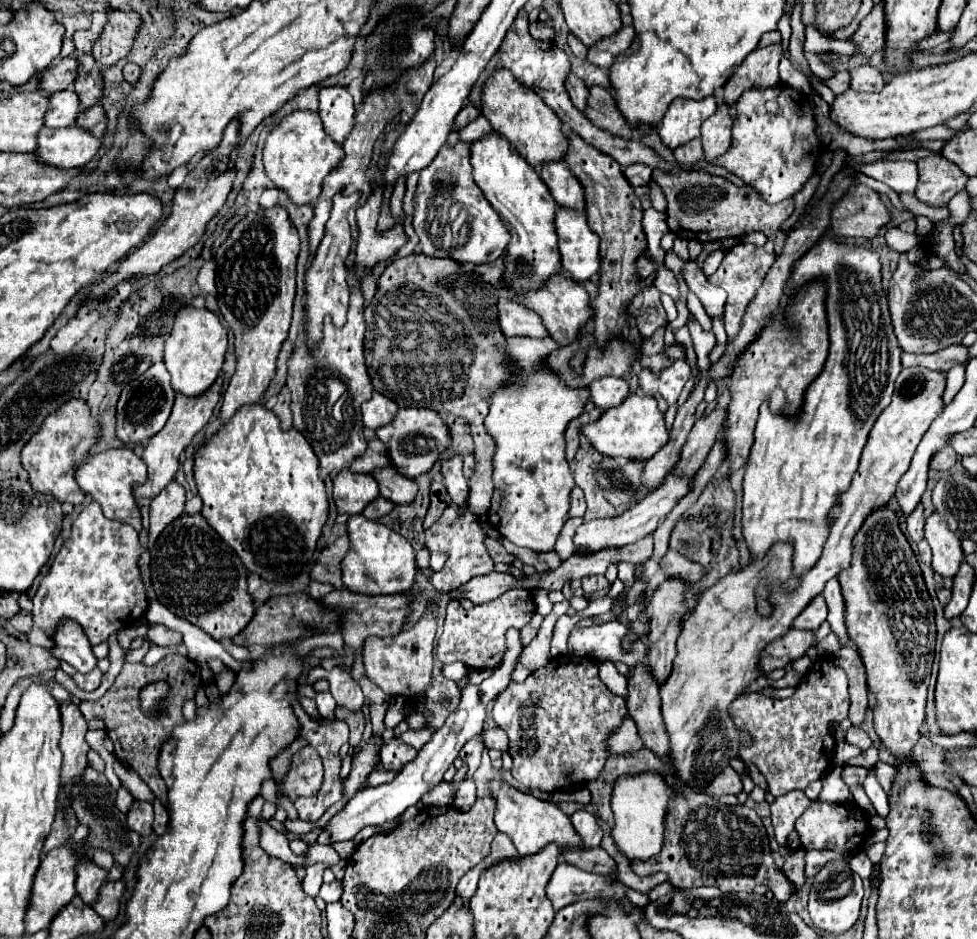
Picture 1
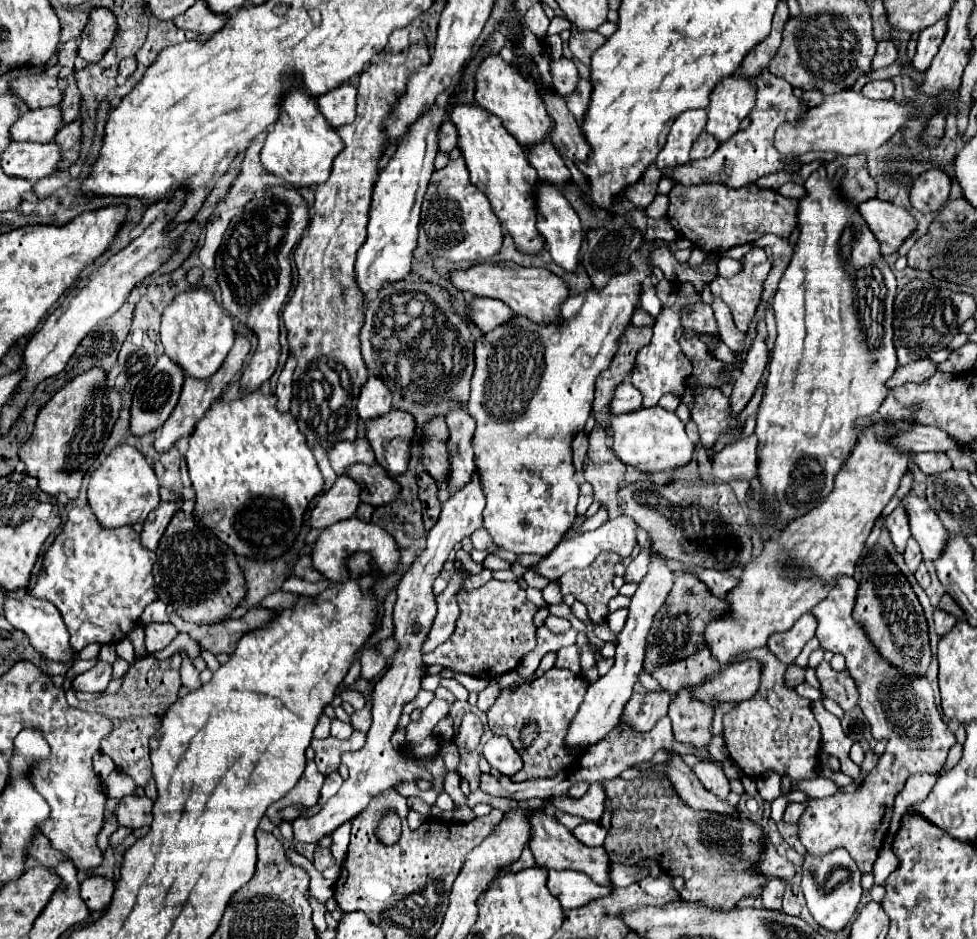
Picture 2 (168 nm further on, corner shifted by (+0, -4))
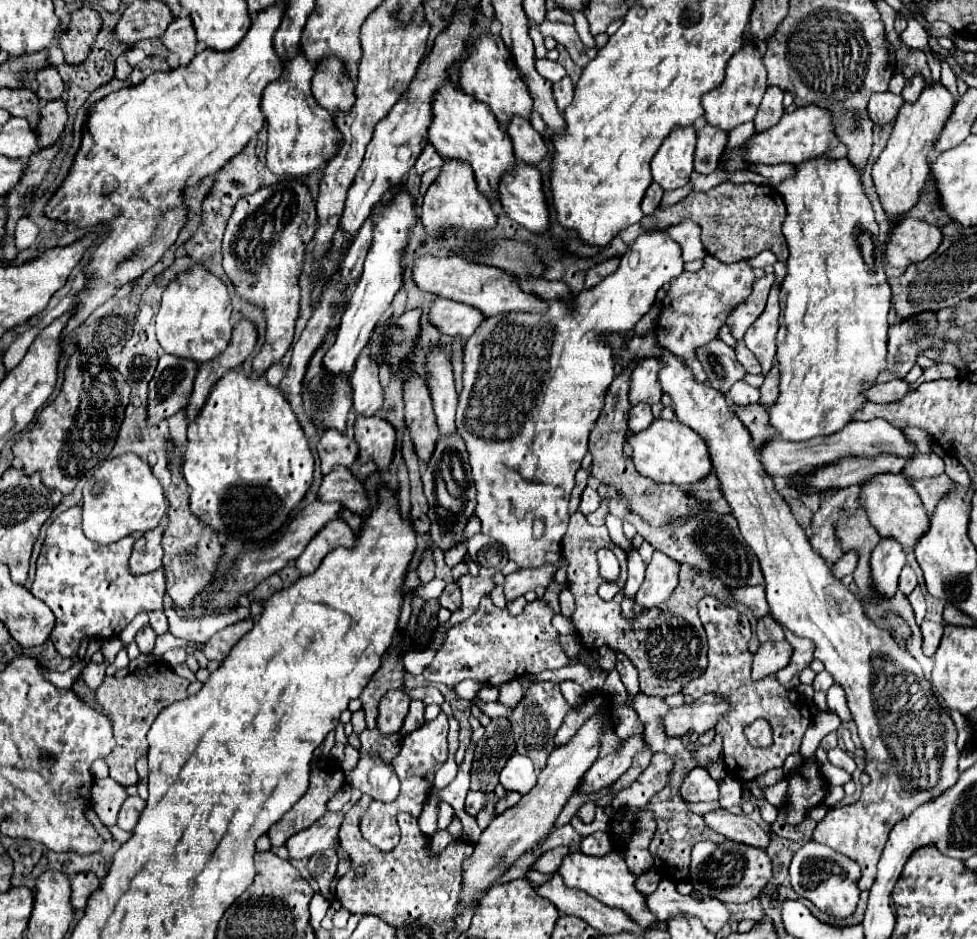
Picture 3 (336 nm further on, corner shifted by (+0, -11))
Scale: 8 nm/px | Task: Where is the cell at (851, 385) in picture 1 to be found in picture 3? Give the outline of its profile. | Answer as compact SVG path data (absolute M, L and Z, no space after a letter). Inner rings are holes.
M819 157L805 161L797 165L797 175L785 179L777 191L787 205L783 235L789 245L789 271L781 283L779 295L779 397L767 413L769 425L781 439L809 441L811 437L837 433L853 421L853 415L867 403L865 389L871 389L879 373L887 369L887 315L893 293L883 269L883 249L879 251L879 227L871 203L861 187L857 169L847 159L827 161L825 157ZM861 233L873 237L873 265L863 261L857 241L857 235Z

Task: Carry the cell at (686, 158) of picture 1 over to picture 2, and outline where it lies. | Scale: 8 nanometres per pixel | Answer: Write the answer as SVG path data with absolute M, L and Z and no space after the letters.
M703 132L697 142L693 142L693 150L690 151L691 160L698 160L711 156L715 150L717 150L719 142L715 140L715 136Z

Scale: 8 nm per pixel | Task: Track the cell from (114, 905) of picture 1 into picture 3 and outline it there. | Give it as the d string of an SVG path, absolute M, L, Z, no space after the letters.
M79 873L71 879L71 889L73 889L73 895L71 895L71 903L75 909L85 909L87 907L87 901L89 897L101 887L99 879L95 873Z

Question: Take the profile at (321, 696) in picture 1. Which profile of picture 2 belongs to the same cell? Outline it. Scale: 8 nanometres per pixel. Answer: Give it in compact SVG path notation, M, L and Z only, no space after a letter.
M333 720L333 726L331 726L331 736L339 738L339 740L349 740L351 738L351 732L353 728L341 720Z

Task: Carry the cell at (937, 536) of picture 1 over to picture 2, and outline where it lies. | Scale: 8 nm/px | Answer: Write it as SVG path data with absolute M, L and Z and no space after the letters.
M913 490L903 496L901 504L907 504L905 508L907 508L907 516L909 516L911 536L919 542L923 558L925 560L937 558L937 554L941 554L941 546L945 546L945 538L947 538L947 530L943 528L941 520L937 518L937 514L933 514L927 500L919 498Z

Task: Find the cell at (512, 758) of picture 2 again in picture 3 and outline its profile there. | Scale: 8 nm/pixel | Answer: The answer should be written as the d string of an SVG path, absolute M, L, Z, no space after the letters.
M513 753L513 757L509 757L509 761L505 763L505 769L501 771L499 781L505 789L529 793L537 783L537 775L533 771L533 763L529 761L529 757Z

